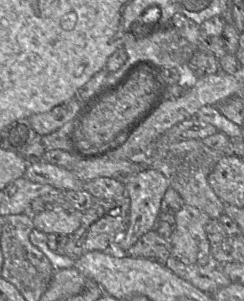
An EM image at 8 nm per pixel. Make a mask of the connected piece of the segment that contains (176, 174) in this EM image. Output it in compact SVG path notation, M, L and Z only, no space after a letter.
M184 140L174 143L155 142L149 148L148 167L162 173L176 190L185 204L193 206L210 218L219 219L224 214L225 203L215 194L208 177L218 161L224 156L221 151L207 147L201 140Z

